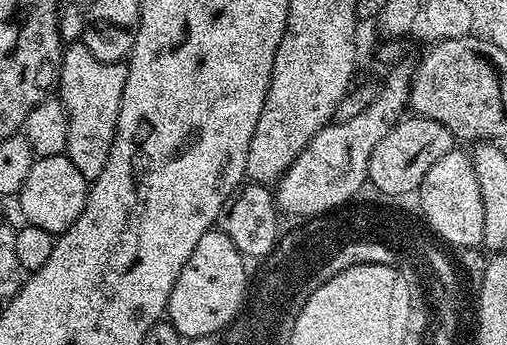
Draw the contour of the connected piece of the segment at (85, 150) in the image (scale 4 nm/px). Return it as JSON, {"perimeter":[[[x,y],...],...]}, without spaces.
{"perimeter":[[[71,43],[63,50],[57,96],[63,102],[69,123],[65,155],[89,183],[95,181],[97,175],[105,171],[105,163],[109,163],[109,151],[117,131],[117,115],[121,111],[121,95],[125,91],[126,78],[126,64],[97,59],[82,44]]]}

